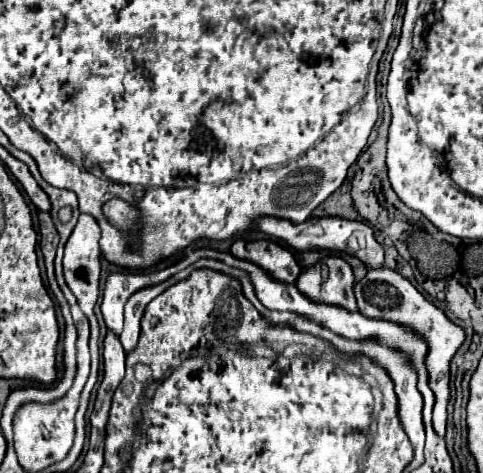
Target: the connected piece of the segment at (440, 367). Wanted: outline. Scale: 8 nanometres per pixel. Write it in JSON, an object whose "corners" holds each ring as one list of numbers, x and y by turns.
{"corners":[[389,268,369,270,367,276,355,284,355,298,359,304,359,312,365,318,389,318,389,322,401,322,401,326,411,328,415,334,419,334,427,342,427,356,425,356,425,368,429,374,429,388,435,394,435,406,433,406,433,430,439,436,445,436,445,424,447,424,447,404,449,404,449,362,457,348,463,344,463,330,453,324,435,304,427,302,423,294,399,272]]}

